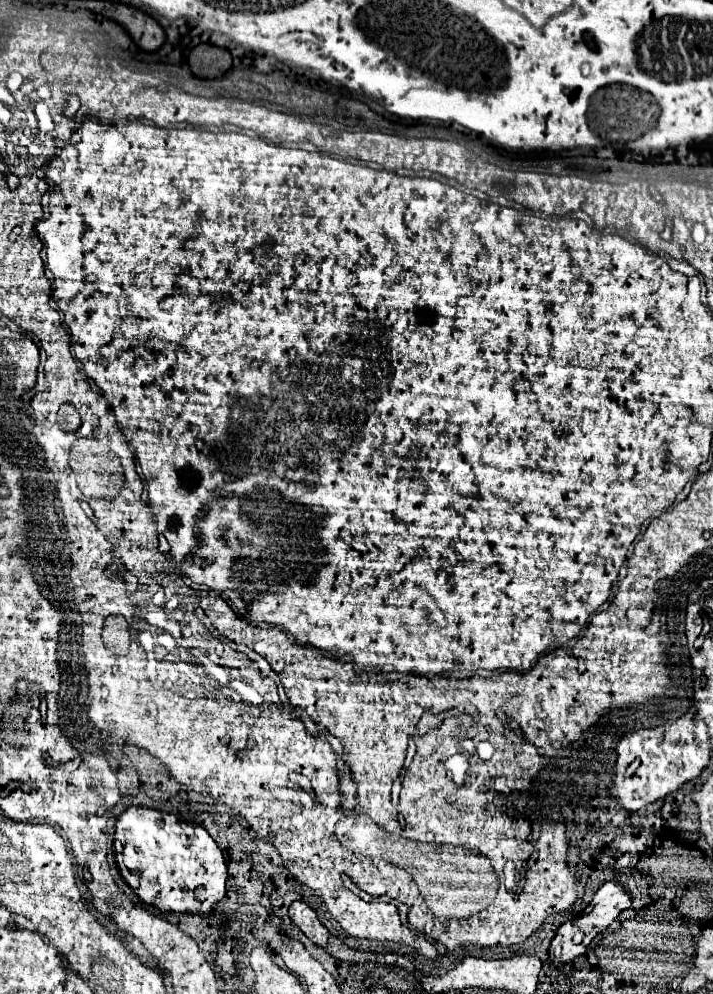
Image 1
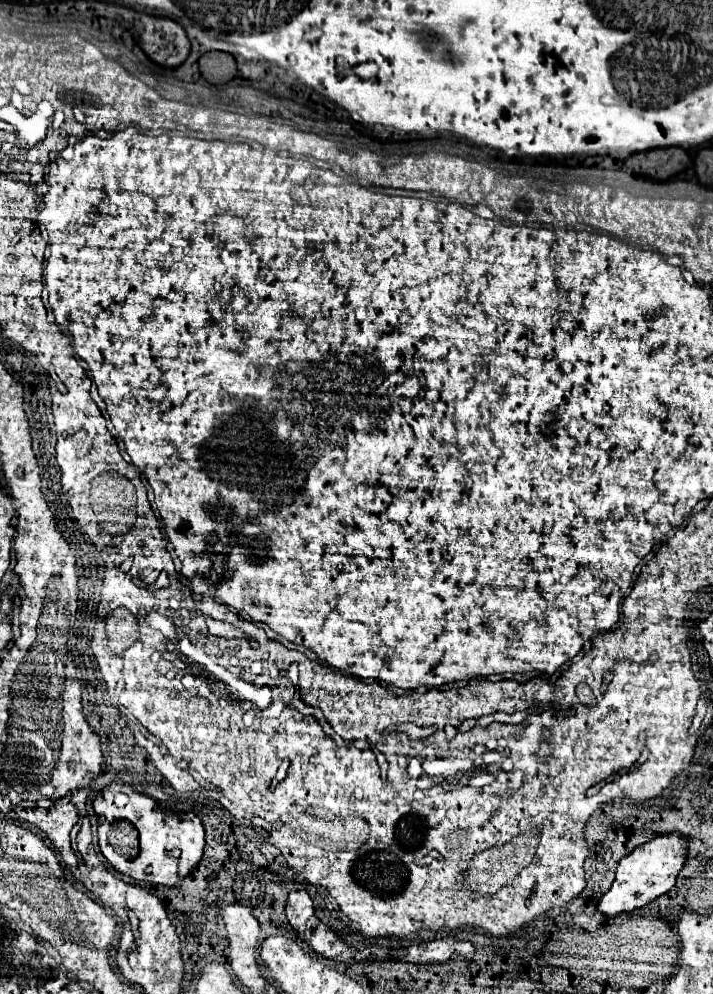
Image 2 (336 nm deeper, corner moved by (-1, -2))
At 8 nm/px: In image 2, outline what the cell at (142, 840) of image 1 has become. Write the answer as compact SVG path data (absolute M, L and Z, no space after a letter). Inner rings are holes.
M110 783L96 795L94 813L98 818L104 817L108 823L126 819L136 827L140 839L140 851L130 861L130 865L122 869L124 875L130 875L136 881L146 881L152 885L160 883L172 887L180 879L184 879L194 869L194 865L198 865L202 857L204 825L196 813L182 815L182 813L162 809L152 797L144 793L136 793L134 789L120 783Z

